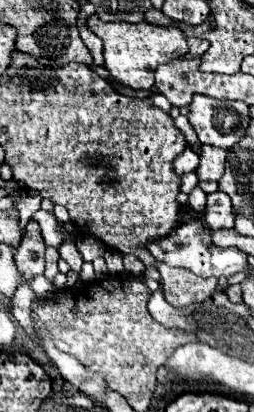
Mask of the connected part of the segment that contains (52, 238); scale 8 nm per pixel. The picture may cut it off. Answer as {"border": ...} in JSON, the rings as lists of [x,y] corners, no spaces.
{"border":[[[37,210],[37,212],[31,216],[31,220],[41,226],[41,236],[43,236],[45,246],[59,248],[59,246],[61,246],[63,242],[67,242],[67,240],[73,240],[73,242],[75,242],[75,234],[71,234],[65,226],[61,226],[61,224],[57,222],[57,218],[53,216],[53,212]]]}

